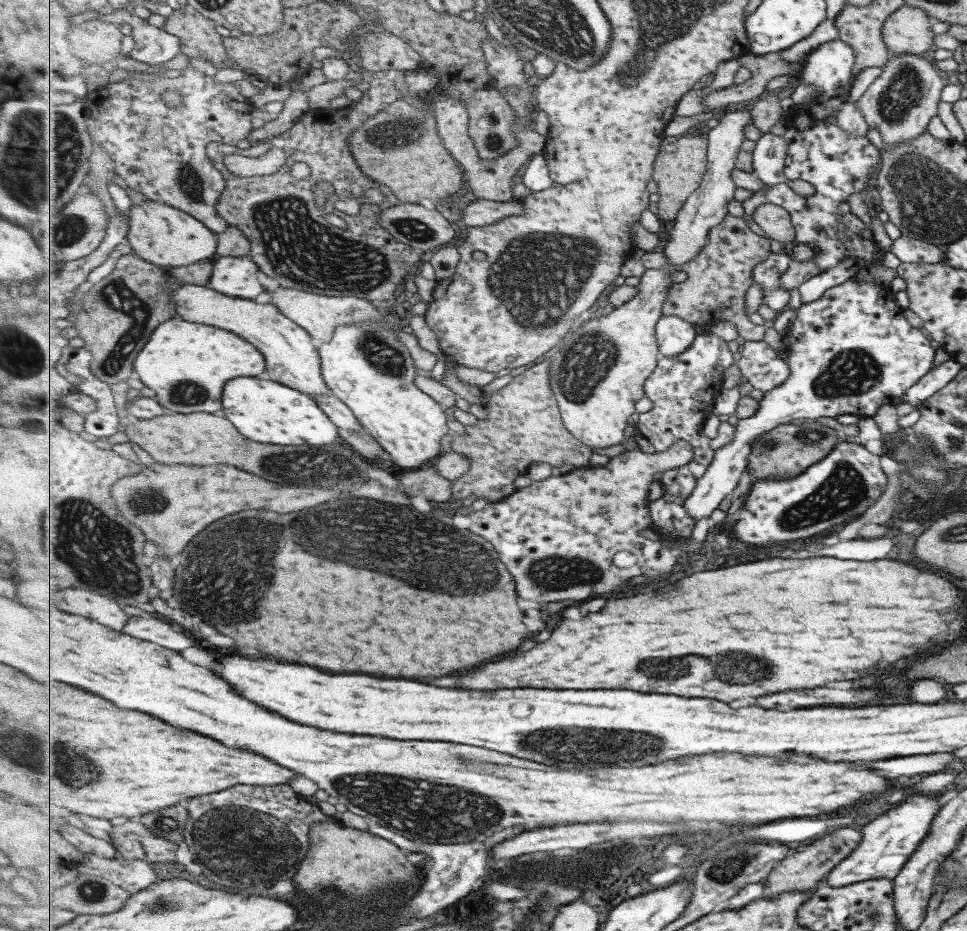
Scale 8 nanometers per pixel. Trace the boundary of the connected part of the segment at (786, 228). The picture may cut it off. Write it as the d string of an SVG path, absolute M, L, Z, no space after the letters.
M764 202L755 209L753 219L770 238L779 243L796 241L795 225L785 208Z

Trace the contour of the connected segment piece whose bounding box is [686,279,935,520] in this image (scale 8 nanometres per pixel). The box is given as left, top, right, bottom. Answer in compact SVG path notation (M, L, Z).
M847 279L833 286L815 301L803 303L791 329L783 336L783 343L790 351L788 362L791 376L777 389L764 394L760 408L751 418L739 419L735 437L731 443L716 450L714 462L698 480L695 494L686 500L687 511L695 519L709 518L719 504L729 498L747 471L755 442L781 425L789 425L793 420L815 421L819 417L835 418L841 414L857 417L871 417L883 404L897 405L905 390L913 386L925 373L929 372L935 350L929 346L929 339L922 329L913 328L903 317L903 309L895 304L894 292L886 285Z

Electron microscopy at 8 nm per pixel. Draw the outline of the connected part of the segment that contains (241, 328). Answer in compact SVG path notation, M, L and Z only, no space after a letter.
M171 277L167 285L173 289L173 301L181 318L189 322L213 324L225 328L258 346L267 360L266 370L269 379L274 379L275 382L283 380L287 382L287 386L295 386L295 390L303 390L303 394L311 394L313 398L333 394L329 383L323 378L322 357L311 340L311 334L287 318L275 304L266 300L227 296L207 285L178 283Z

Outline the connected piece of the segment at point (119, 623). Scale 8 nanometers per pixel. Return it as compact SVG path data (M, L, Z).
M67 588L58 591L57 596L57 608L67 610L69 614L95 618L113 630L124 630L130 621L130 616L121 608L122 605L108 596L84 588Z

